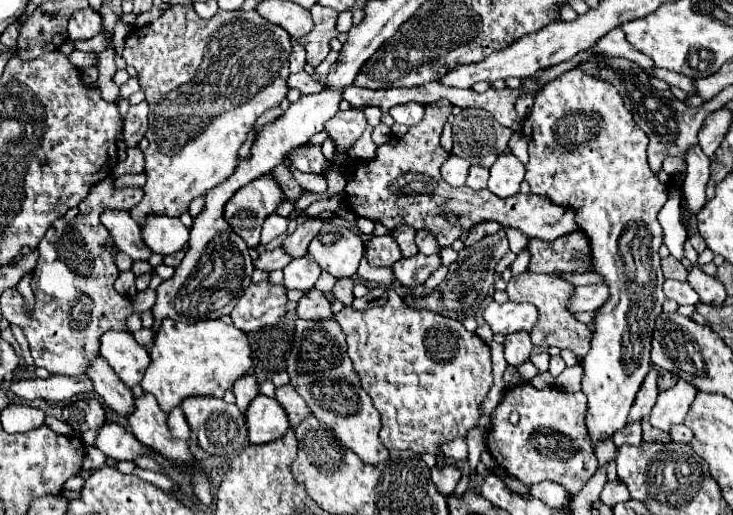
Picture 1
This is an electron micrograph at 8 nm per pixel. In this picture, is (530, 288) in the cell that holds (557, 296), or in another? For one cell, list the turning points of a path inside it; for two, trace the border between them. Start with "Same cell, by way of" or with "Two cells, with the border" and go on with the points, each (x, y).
Same cell, by way of (544, 289)

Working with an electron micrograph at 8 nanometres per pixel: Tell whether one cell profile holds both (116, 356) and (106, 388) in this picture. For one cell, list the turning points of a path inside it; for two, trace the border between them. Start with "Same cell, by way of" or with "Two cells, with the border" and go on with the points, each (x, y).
Two cells, with the border (99, 354), (112, 367), (113, 372), (116, 372), (118, 377), (132, 388)

